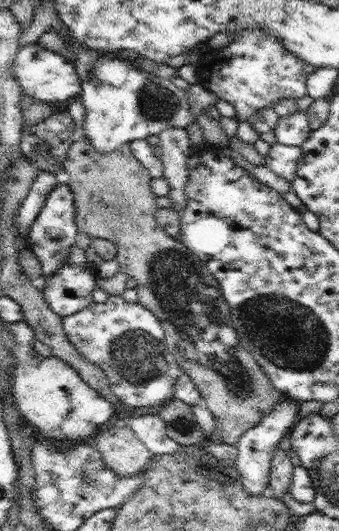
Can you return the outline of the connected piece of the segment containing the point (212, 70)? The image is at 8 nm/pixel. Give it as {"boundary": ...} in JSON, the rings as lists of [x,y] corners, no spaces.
{"boundary":[[[244,30],[234,32],[232,42],[221,46],[214,43],[211,52],[202,56],[198,62],[201,76],[198,83],[218,95],[219,99],[232,103],[236,109],[239,126],[236,136],[246,144],[254,144],[260,138],[260,133],[252,128],[248,117],[262,107],[274,107],[274,103],[282,98],[302,98],[307,95],[308,74],[304,70],[304,60],[284,48],[274,34],[266,30]]]}

